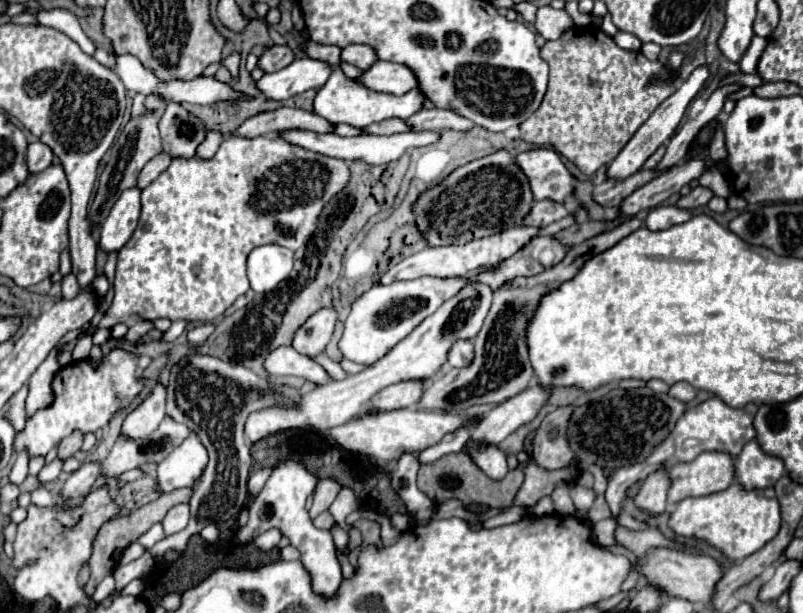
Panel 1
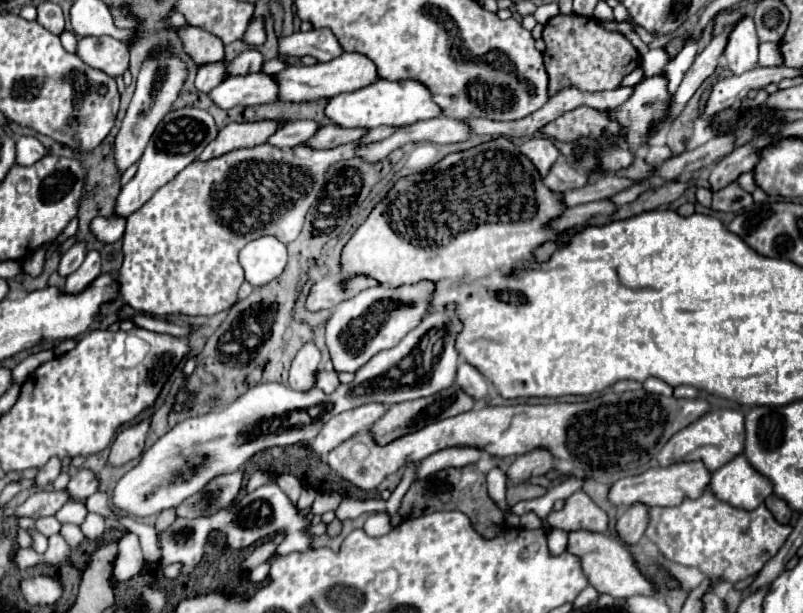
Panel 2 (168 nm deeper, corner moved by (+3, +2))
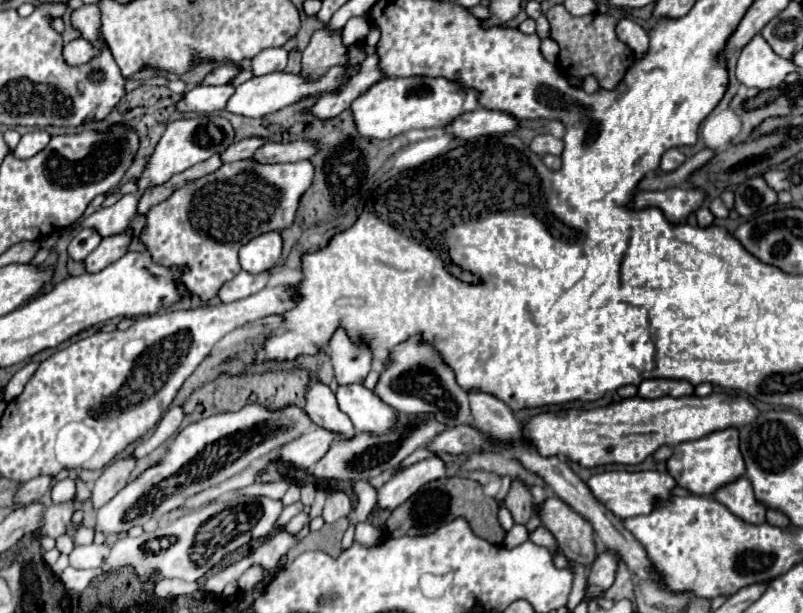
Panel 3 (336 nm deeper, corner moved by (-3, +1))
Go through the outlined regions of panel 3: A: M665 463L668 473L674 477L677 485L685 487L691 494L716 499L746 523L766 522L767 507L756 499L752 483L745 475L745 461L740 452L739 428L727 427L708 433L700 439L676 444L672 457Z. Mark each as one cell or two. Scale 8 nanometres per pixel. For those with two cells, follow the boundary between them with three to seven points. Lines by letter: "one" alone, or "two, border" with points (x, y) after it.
A: two, border (744, 475), (742, 474), (734, 480), (718, 486), (708, 495)

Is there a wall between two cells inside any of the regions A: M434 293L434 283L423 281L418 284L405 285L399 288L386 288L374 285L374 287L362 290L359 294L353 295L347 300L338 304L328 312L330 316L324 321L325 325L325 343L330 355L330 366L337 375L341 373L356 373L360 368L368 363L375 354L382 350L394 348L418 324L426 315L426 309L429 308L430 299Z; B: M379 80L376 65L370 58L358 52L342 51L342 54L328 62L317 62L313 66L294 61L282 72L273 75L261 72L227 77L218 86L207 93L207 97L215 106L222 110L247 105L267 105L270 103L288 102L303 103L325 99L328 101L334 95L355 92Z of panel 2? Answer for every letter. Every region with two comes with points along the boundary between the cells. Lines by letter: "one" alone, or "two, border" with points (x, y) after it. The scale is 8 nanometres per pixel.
A: one
B: two, border (273, 75), (273, 79), (277, 83), (277, 100)

